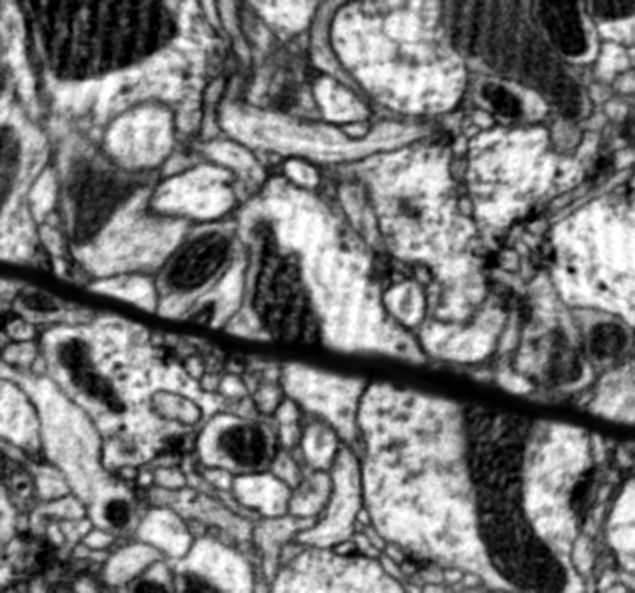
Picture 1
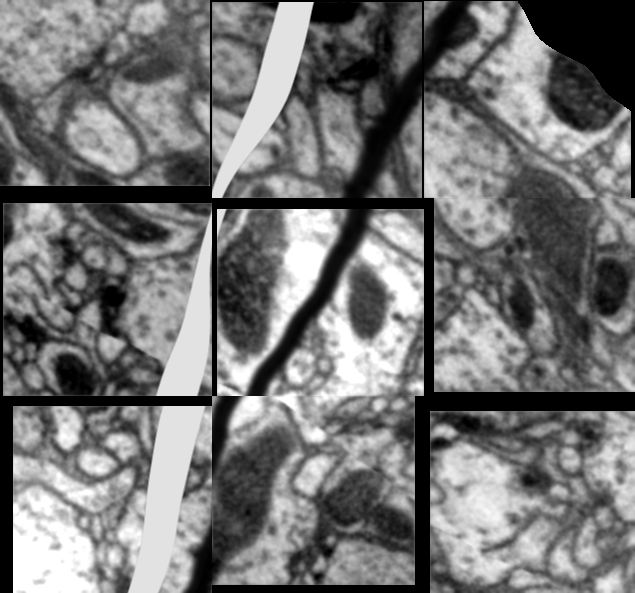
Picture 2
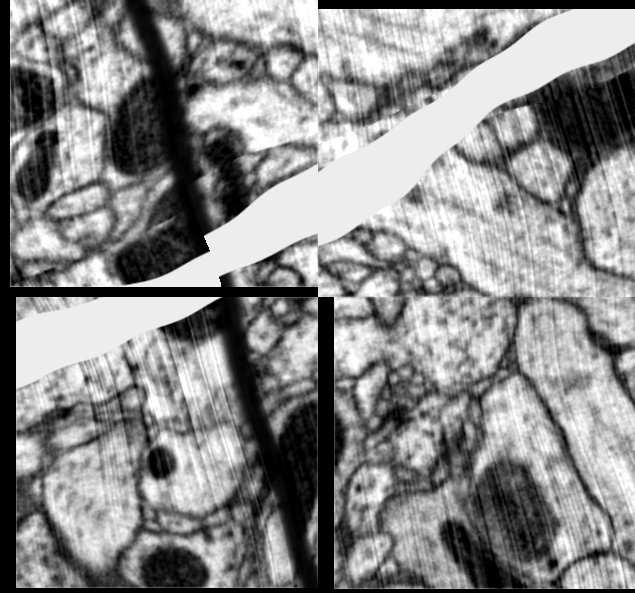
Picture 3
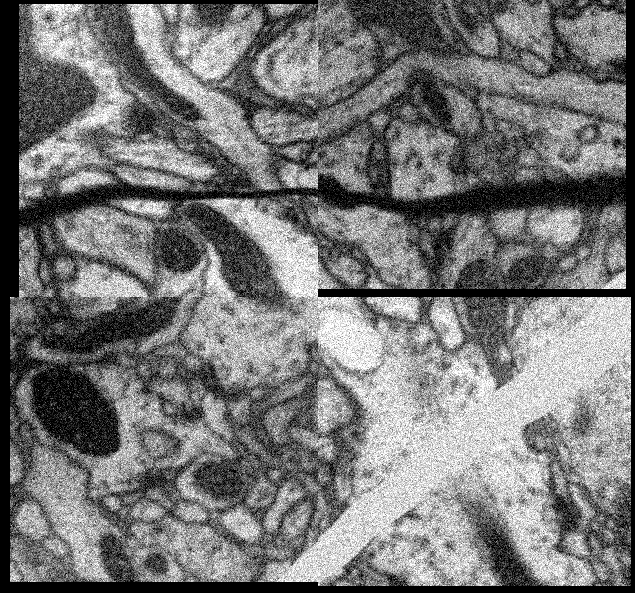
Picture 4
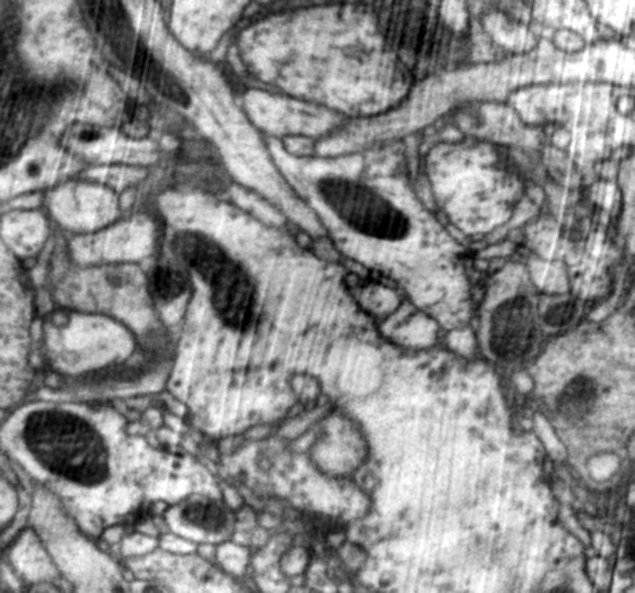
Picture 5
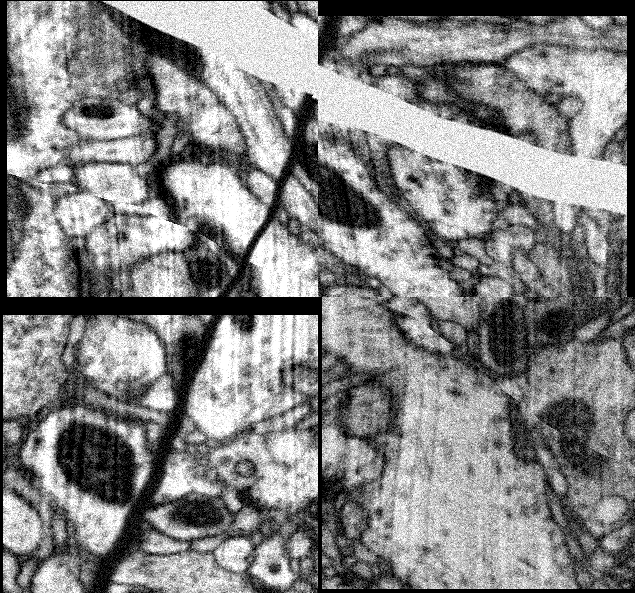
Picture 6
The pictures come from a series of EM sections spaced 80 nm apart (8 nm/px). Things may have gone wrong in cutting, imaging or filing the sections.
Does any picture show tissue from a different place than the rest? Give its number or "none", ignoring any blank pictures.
3

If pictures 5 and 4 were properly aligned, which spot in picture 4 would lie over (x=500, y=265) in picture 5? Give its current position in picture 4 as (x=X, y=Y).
(x=456, y=222)

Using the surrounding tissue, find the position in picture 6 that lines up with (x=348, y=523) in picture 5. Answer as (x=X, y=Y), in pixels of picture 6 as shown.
(x=352, y=481)

